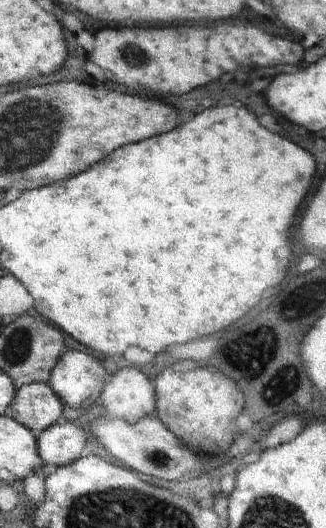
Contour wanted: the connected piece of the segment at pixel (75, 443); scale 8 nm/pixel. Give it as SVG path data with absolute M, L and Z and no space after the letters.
M54 423L38 434L38 456L44 465L61 467L76 462L87 453L87 437L77 424Z

